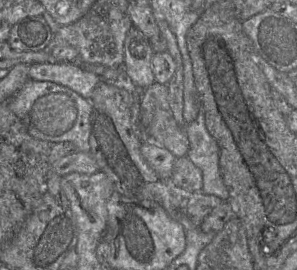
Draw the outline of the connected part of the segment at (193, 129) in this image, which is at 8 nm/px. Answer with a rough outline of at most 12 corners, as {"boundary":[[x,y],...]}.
{"boundary":[[202,105],[184,128],[187,157],[202,171],[202,192],[227,201],[220,150]]}

